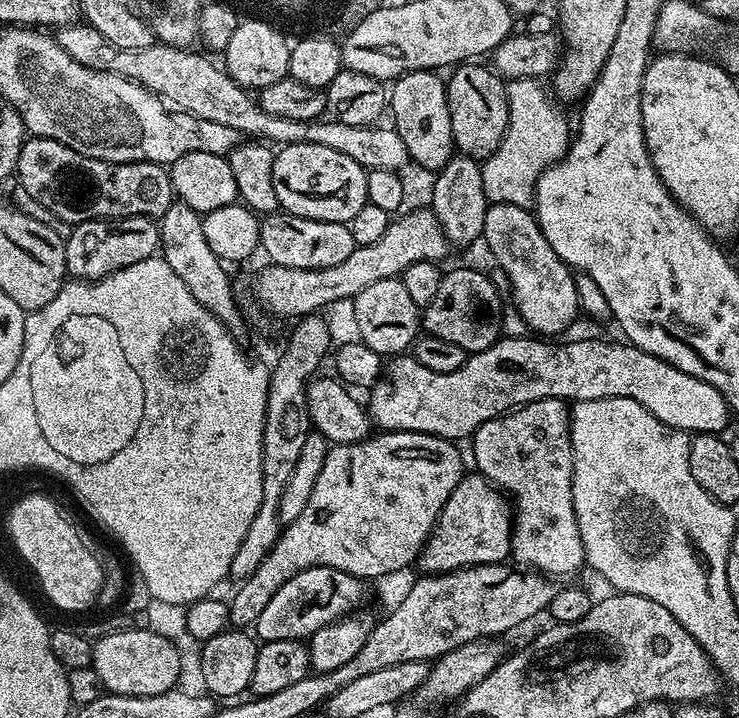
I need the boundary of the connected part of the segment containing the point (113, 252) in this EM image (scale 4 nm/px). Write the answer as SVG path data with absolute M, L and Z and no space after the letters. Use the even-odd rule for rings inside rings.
M113 216L84 220L67 233L64 241L68 276L76 282L101 280L134 262L160 252L160 225L151 216Z

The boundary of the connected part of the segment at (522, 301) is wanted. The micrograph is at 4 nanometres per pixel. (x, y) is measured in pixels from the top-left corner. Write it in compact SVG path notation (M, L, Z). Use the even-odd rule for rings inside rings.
M489 203L484 223L483 243L488 243L494 259L512 283L515 311L522 314L533 333L556 338L576 320L578 305L573 269L554 254L554 246L546 242L535 215L528 208L509 204Z

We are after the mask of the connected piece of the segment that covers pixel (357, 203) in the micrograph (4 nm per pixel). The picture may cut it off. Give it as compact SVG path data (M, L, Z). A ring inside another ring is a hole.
M285 144L276 152L274 158L274 194L278 194L278 202L283 211L322 222L338 222L347 224L368 203L366 194L366 178L368 172L354 158L346 158L338 150L330 150L330 146L317 144Z

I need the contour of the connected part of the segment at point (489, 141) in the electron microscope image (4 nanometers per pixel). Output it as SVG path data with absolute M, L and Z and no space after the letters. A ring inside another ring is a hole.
M465 62L451 69L452 77L447 77L446 91L448 93L448 109L450 110L450 130L452 131L452 142L457 153L470 157L471 160L479 160L481 162L488 159L490 154L494 154L494 150L498 150L498 146L502 142L502 138L506 134L506 126L508 125L508 86L507 83L491 67L485 66L480 62Z

